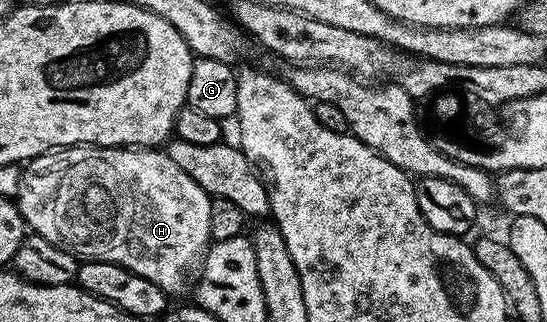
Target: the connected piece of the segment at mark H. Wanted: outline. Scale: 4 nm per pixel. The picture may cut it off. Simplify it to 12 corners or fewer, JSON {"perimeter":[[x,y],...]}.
{"perimeter":[[166,151],[26,161],[34,235],[186,290],[211,201]]}

